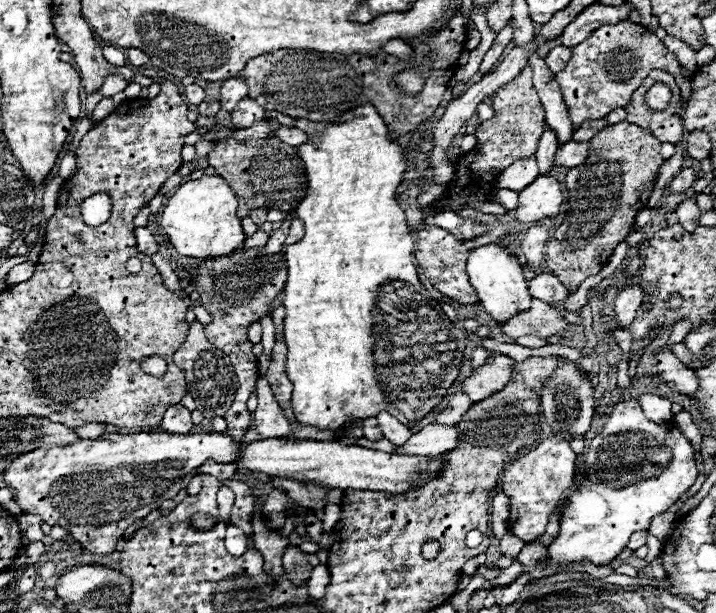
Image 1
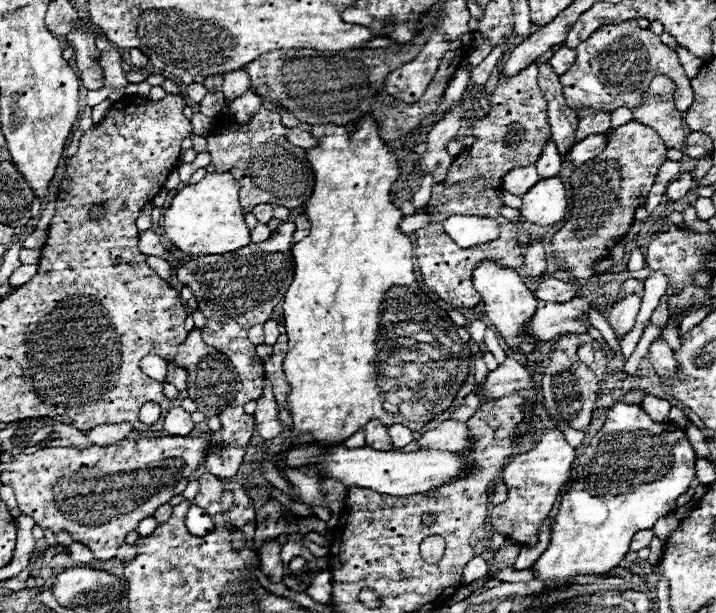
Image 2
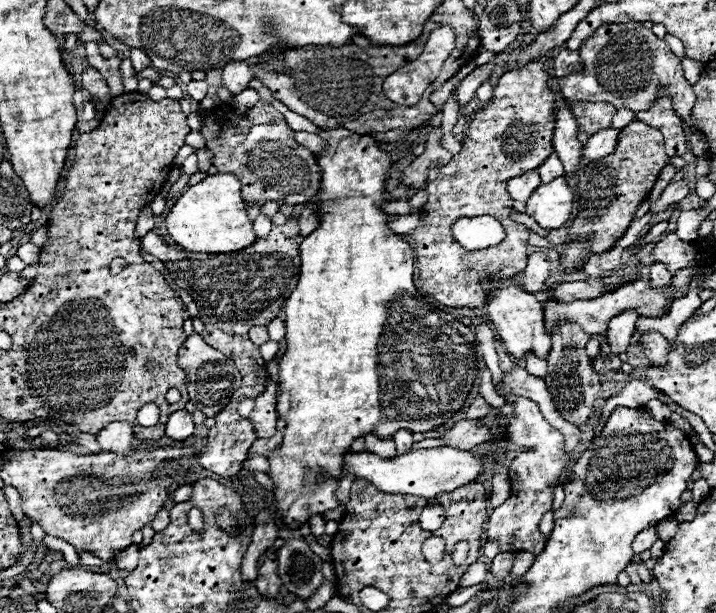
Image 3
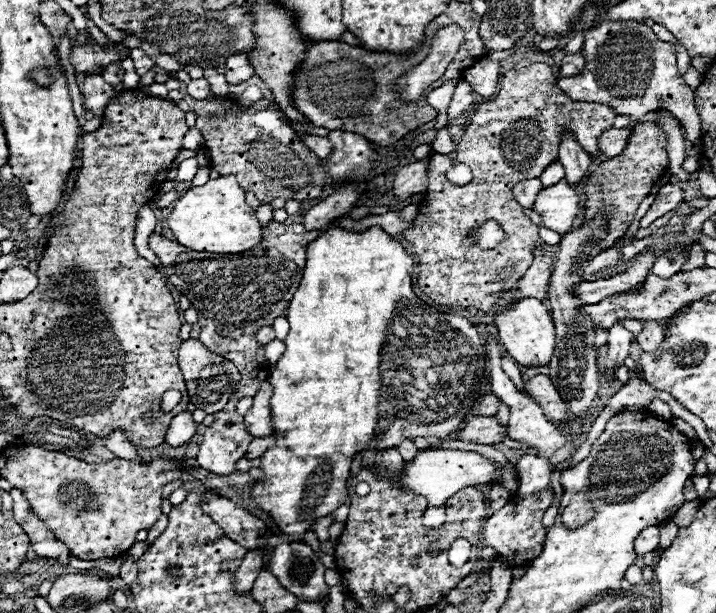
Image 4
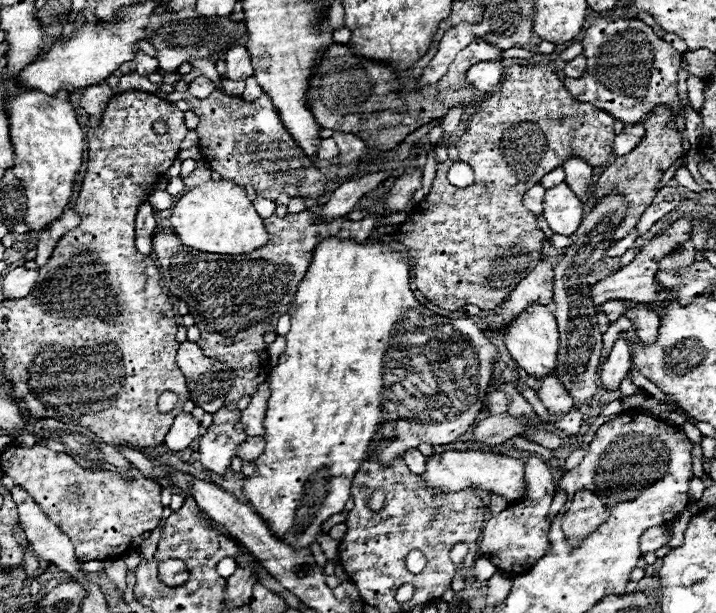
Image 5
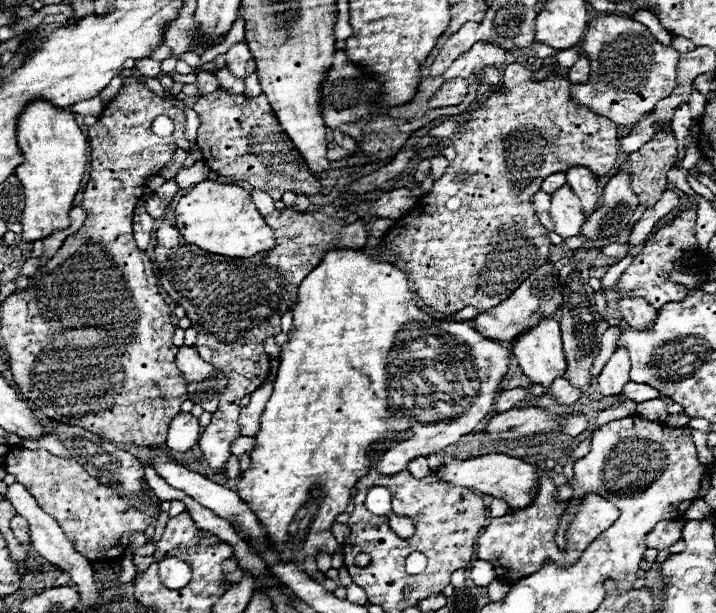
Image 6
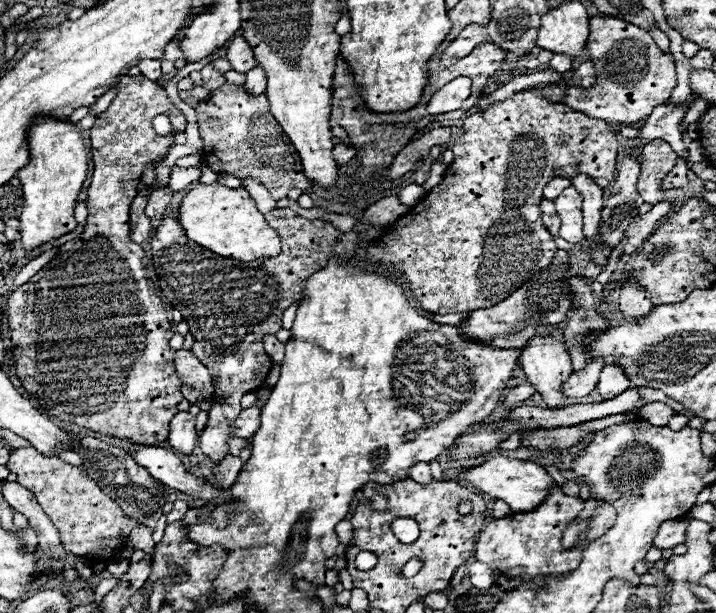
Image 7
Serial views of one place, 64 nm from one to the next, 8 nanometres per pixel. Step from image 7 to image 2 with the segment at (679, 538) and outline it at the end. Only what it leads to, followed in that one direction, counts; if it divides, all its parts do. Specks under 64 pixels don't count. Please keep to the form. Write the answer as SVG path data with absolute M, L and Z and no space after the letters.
M650 530L650 532L638 532L638 534L632 538L630 550L632 550L632 552L638 552L638 550L642 550L642 548L648 548L650 542L652 542L652 538L654 538L654 532L652 532L652 530Z

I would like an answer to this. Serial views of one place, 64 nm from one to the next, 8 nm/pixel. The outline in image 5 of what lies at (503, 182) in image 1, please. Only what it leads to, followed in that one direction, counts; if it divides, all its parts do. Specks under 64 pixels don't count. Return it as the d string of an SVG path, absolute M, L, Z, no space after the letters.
M536 184L532 190L528 190L528 194L524 196L524 206L536 214L536 216L542 216L544 214L544 194L546 190L540 188L540 184Z

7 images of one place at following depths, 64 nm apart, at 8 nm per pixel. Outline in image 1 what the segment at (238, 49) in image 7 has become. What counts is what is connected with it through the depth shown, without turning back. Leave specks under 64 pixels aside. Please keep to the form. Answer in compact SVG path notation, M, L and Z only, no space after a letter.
M232 76L228 80L222 82L222 88L220 88L220 102L222 102L222 108L224 110L234 110L234 106L244 98L248 96L248 84L244 80L240 80L238 76Z

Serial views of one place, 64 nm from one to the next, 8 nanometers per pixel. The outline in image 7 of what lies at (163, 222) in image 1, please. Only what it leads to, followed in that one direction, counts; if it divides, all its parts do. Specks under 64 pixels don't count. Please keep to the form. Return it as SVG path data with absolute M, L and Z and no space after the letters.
M218 182L198 184L180 204L180 224L192 242L224 258L252 262L260 258L272 258L280 252L280 236L266 224L264 216L256 208L256 202L244 188L232 190L220 186Z

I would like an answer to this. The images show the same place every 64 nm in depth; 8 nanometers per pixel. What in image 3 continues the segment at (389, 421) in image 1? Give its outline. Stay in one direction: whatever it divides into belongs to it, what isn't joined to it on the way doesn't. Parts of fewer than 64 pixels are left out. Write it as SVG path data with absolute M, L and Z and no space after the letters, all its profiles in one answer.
M400 430L400 432L396 432L394 442L396 442L398 454L408 454L410 448L412 448L412 444L414 444L414 440L412 440L412 432L408 432L408 430Z

